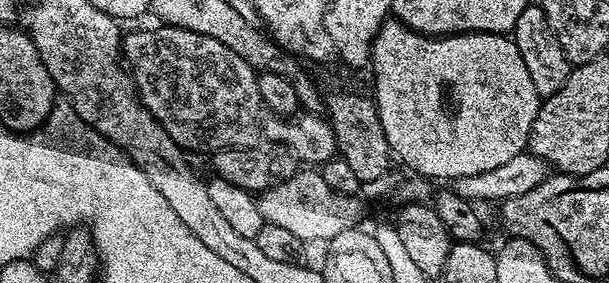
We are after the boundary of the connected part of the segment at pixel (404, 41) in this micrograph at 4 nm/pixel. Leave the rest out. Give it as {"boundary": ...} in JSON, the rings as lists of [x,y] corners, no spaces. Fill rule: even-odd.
{"boundary":[[[389,19],[372,45],[371,69],[376,76],[374,102],[391,152],[397,158],[400,156],[413,174],[425,179],[482,175],[482,171],[502,167],[502,163],[528,149],[528,136],[542,99],[534,91],[530,71],[526,71],[526,63],[522,63],[522,55],[518,55],[511,36],[458,33],[428,37]]]}

